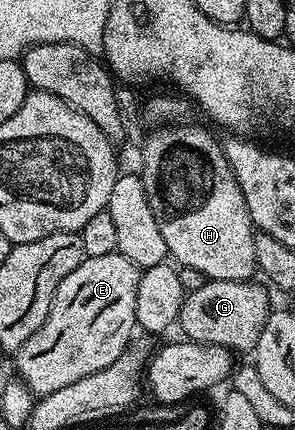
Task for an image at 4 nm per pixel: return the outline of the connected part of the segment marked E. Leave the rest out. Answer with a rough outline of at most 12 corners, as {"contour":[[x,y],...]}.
{"contour":[[83,258],[17,376],[43,397],[120,359],[140,268]]}

